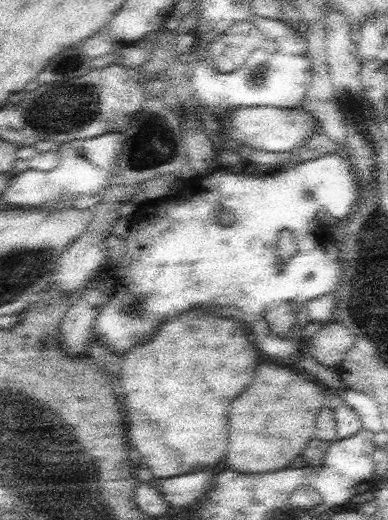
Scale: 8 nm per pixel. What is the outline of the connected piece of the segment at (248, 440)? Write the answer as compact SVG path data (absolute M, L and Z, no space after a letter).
M277 363L260 364L253 384L233 402L229 412L229 452L225 456L227 468L235 472L255 474L255 472L275 472L277 468L287 468L299 454L307 448L307 442L313 438L317 416L323 408L327 396L327 387L321 382L311 382L301 378L299 372Z

